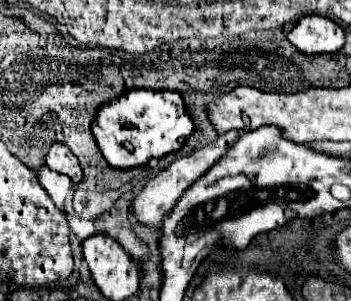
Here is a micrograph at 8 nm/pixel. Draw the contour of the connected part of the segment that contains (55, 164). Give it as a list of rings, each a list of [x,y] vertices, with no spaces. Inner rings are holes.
[[[53,143],[47,157],[45,157],[45,165],[57,173],[67,175],[73,183],[79,183],[83,179],[83,171],[79,167],[77,157],[71,153],[71,149],[67,145],[61,143]]]

